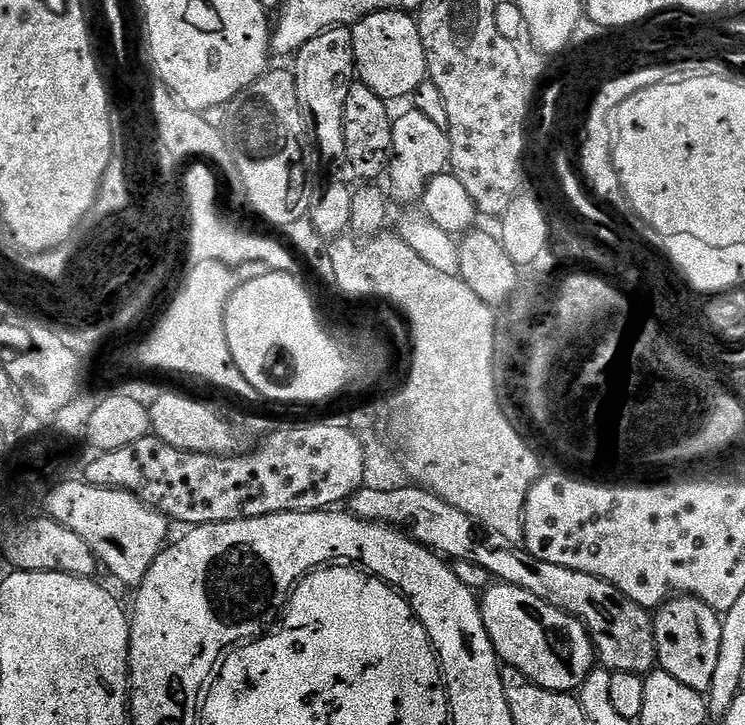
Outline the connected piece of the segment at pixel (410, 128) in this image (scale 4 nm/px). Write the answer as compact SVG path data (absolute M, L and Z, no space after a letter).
M415 106L409 107L409 112L397 115L392 121L394 146L392 161L388 163L386 181L387 191L391 199L400 204L419 205L428 183L438 175L442 175L449 167L450 142L448 133L442 126L437 126L431 118L426 118Z

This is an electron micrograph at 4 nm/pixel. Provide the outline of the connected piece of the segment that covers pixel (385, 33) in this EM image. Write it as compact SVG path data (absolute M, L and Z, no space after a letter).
M372 12L351 25L355 75L386 102L411 97L428 75L420 25L406 12Z

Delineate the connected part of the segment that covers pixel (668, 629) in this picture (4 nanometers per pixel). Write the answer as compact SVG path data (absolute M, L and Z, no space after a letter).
M687 594L669 599L655 609L652 629L656 639L656 658L659 667L668 672L682 686L690 686L695 692L707 693L717 669L719 650L722 645L722 620L716 609L703 604Z

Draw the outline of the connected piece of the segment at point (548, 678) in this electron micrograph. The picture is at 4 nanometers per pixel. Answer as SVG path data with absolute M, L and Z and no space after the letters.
M499 582L483 593L479 605L496 655L507 667L524 672L538 686L572 694L588 681L588 675L597 667L591 634L581 620L569 616L563 608L556 608L518 586Z

